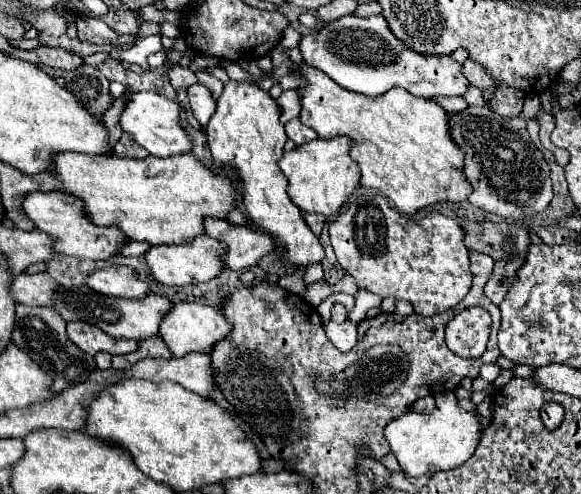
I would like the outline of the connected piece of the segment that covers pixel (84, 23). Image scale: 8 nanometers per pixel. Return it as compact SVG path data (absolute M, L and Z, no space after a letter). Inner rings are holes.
M78 17L76 27L78 27L78 39L80 41L88 41L88 43L96 43L96 45L124 45L124 43L134 41L134 37L116 35L98 17Z

